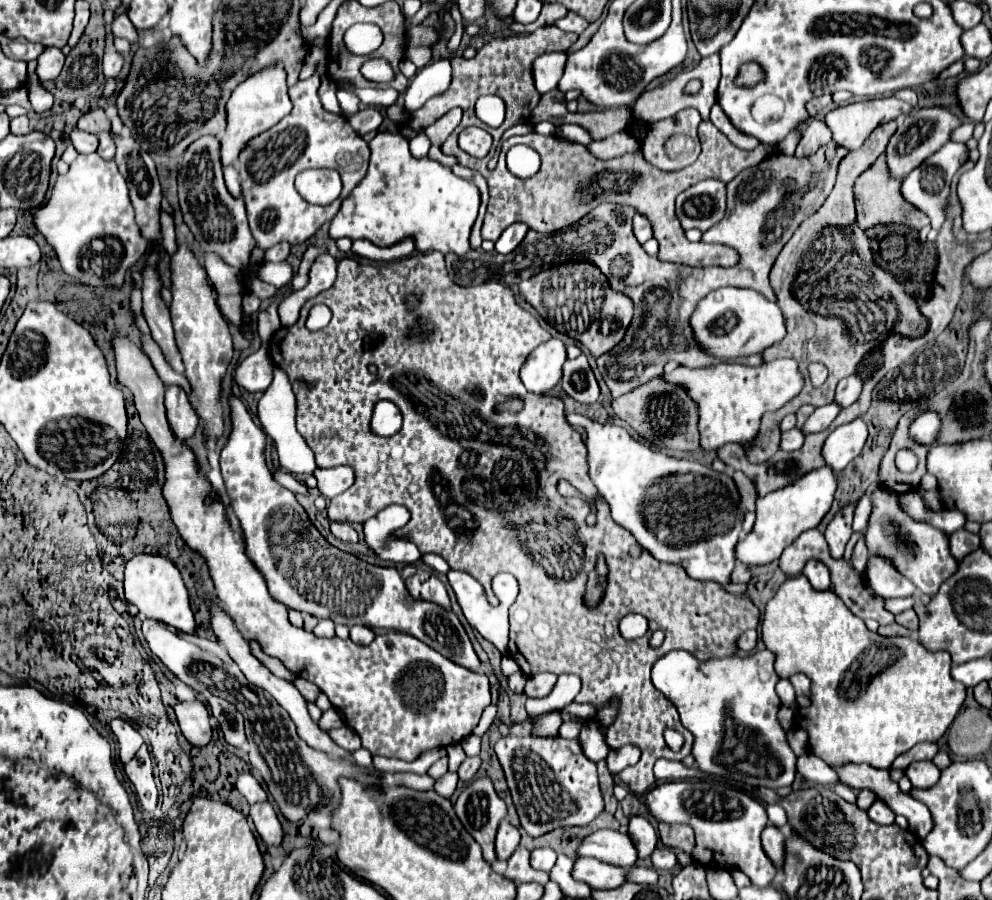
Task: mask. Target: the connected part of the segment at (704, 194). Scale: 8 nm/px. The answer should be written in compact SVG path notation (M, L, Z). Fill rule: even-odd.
M702 180L702 182L694 184L692 188L684 190L676 198L676 214L678 214L684 230L700 228L702 232L706 232L708 228L718 224L724 218L724 214L726 214L726 182L720 182L720 180Z

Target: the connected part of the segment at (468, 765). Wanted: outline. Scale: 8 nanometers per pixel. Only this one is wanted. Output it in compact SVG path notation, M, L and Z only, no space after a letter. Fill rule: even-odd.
M466 758L458 770L458 776L462 782L472 782L476 772L480 768L480 758Z

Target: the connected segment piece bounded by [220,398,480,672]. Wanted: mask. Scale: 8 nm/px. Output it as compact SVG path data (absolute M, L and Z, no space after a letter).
M232 398L230 406L232 434L220 454L220 468L230 496L230 508L236 512L246 536L246 554L264 574L270 594L292 610L308 610L318 618L330 618L334 624L362 624L410 634L444 654L444 658L478 672L480 658L458 616L434 602L414 600L396 568L372 566L328 544L296 496L280 486L268 470L264 460L266 434L254 424L238 398Z

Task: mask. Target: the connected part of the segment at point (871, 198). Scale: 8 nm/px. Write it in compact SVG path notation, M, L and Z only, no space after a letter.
M884 154L876 160L876 164L872 168L868 168L858 180L856 180L856 186L854 186L854 192L856 192L856 202L858 202L858 224L862 230L866 228L872 228L876 224L906 224L906 226L912 226L916 230L924 228L930 224L928 216L924 216L924 212L916 210L912 204L908 204L904 200L904 196L900 196L900 184L902 184L904 178L894 178L890 176L888 172L888 166L886 166L886 160L884 160Z

